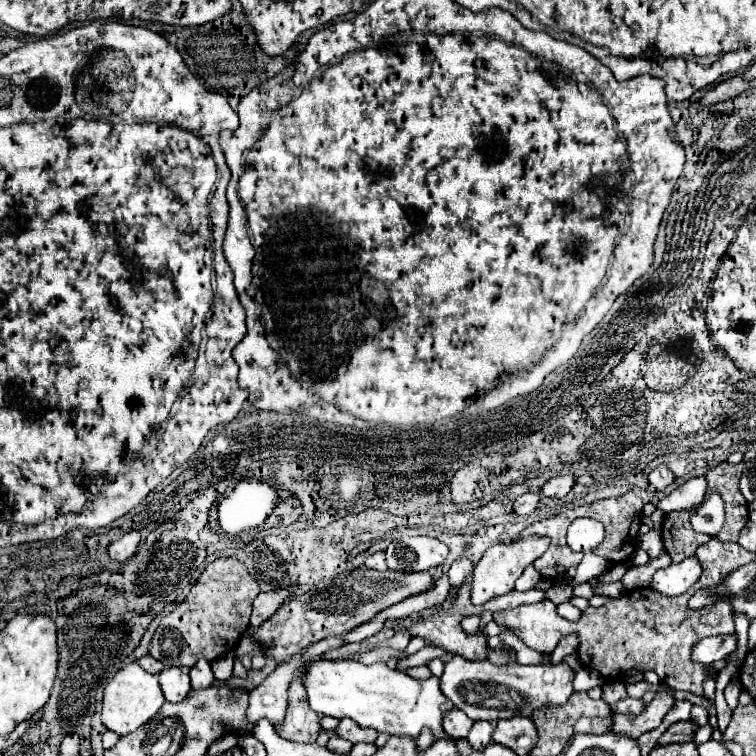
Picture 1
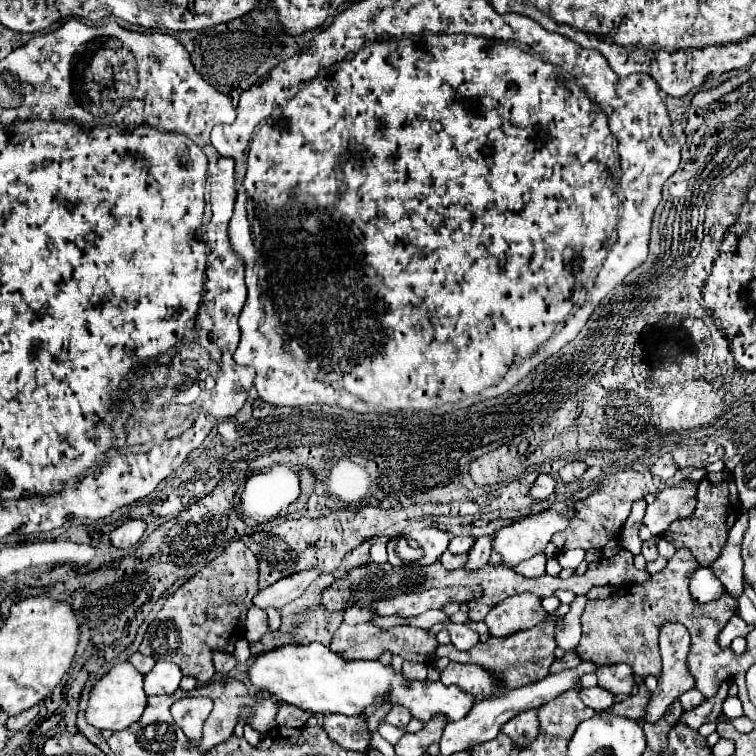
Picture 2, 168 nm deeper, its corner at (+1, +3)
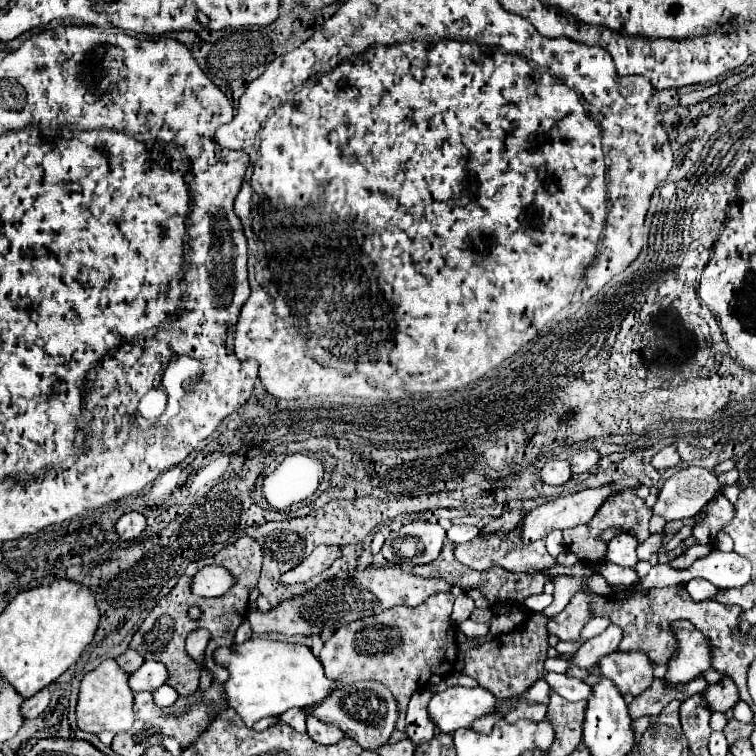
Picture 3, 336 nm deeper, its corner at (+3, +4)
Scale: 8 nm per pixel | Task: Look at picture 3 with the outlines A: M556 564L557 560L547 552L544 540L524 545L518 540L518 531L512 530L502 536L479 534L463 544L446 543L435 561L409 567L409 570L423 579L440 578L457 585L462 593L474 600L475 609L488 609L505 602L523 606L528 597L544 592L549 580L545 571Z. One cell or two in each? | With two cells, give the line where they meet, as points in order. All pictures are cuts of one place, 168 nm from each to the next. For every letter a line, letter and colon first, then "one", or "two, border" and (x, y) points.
A: two, border (454, 544), (453, 556), (462, 564), (476, 570), (498, 565), (510, 572), (544, 571)

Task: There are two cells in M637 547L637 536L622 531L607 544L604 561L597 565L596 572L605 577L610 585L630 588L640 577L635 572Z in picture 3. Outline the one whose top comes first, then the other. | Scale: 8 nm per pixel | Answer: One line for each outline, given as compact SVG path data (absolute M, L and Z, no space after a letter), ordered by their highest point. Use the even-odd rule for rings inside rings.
M622 531L620 535L611 539L611 541L607 544L604 561L609 561L610 563L615 563L615 565L635 569L635 566L638 564L636 553L637 547L637 536L635 536L635 534Z
M602 561L602 563L599 563L596 572L600 573L602 577L605 577L605 580L610 585L622 588L630 588L640 577L635 572L635 569L615 565L615 563L610 563L609 561Z

